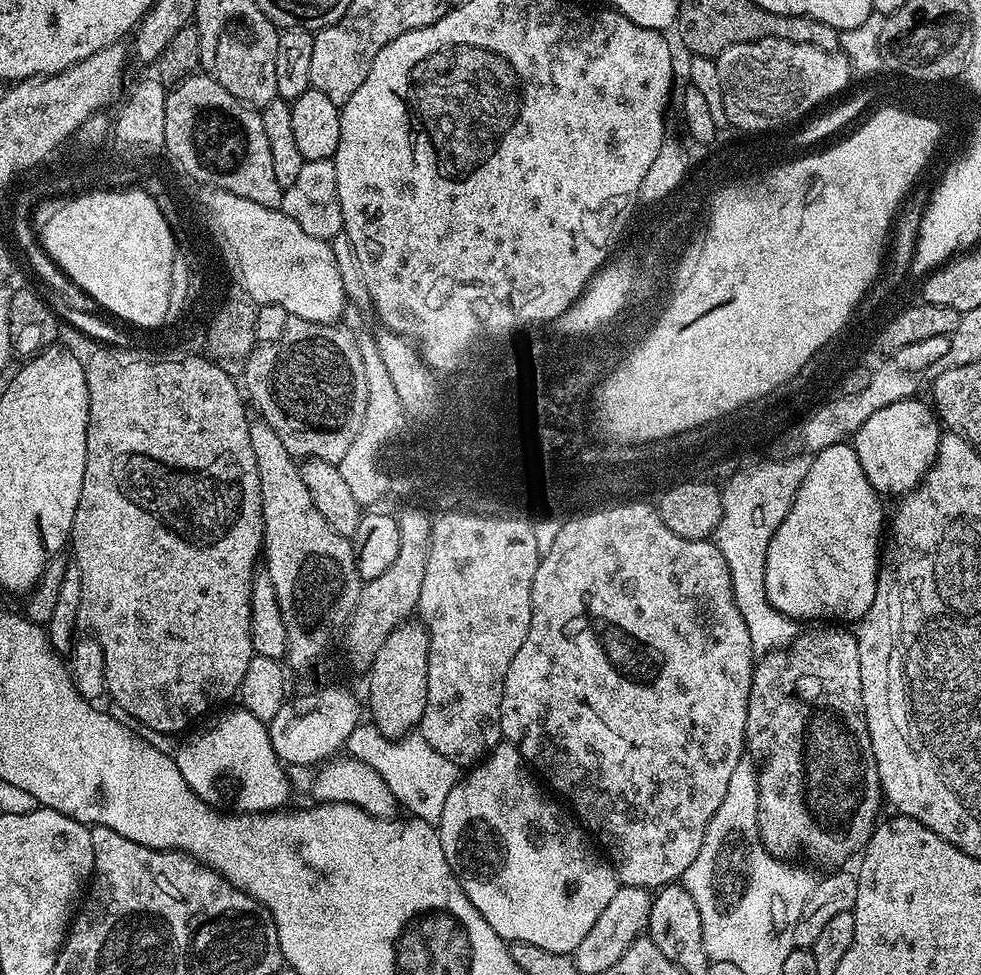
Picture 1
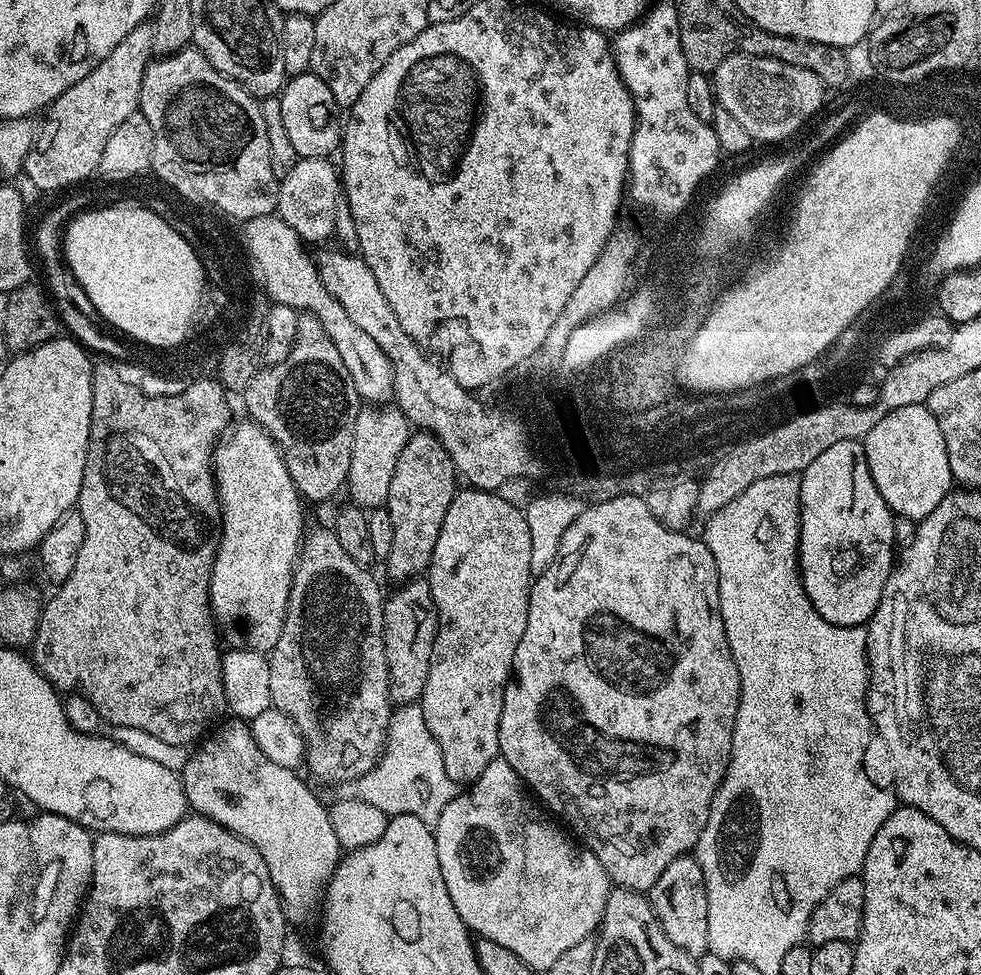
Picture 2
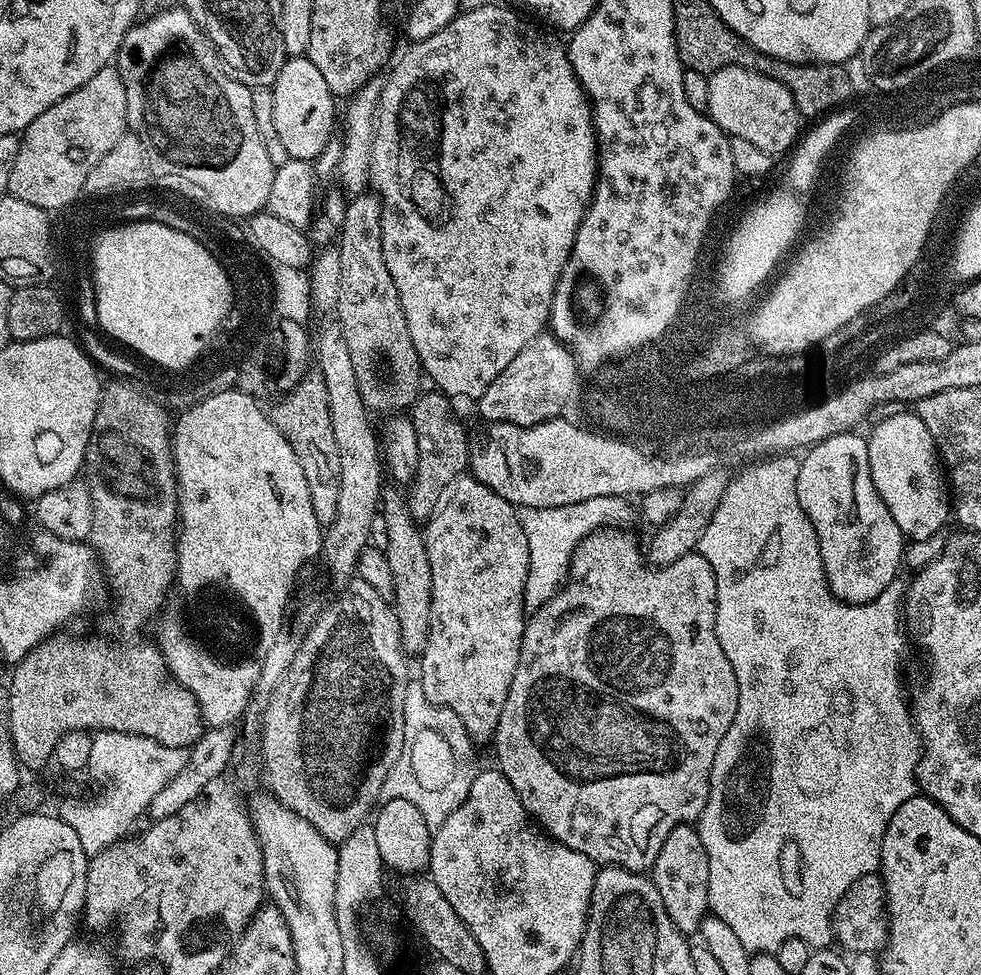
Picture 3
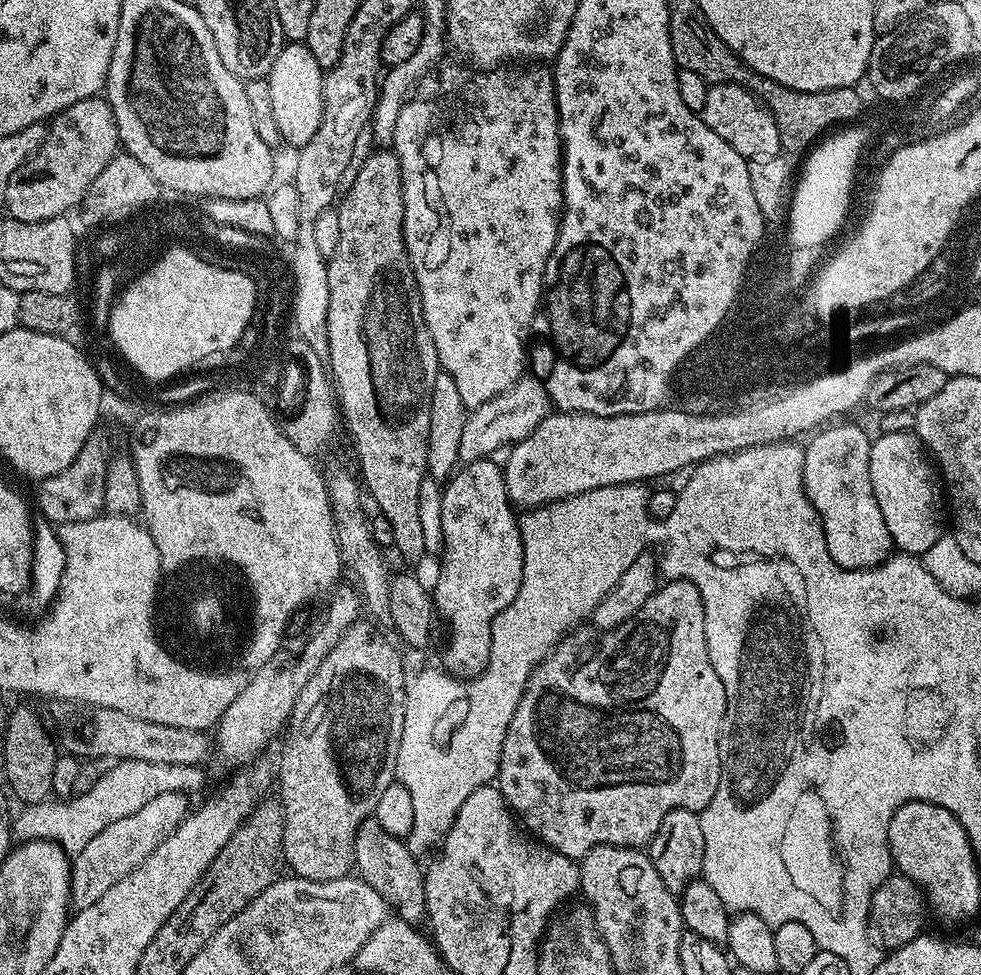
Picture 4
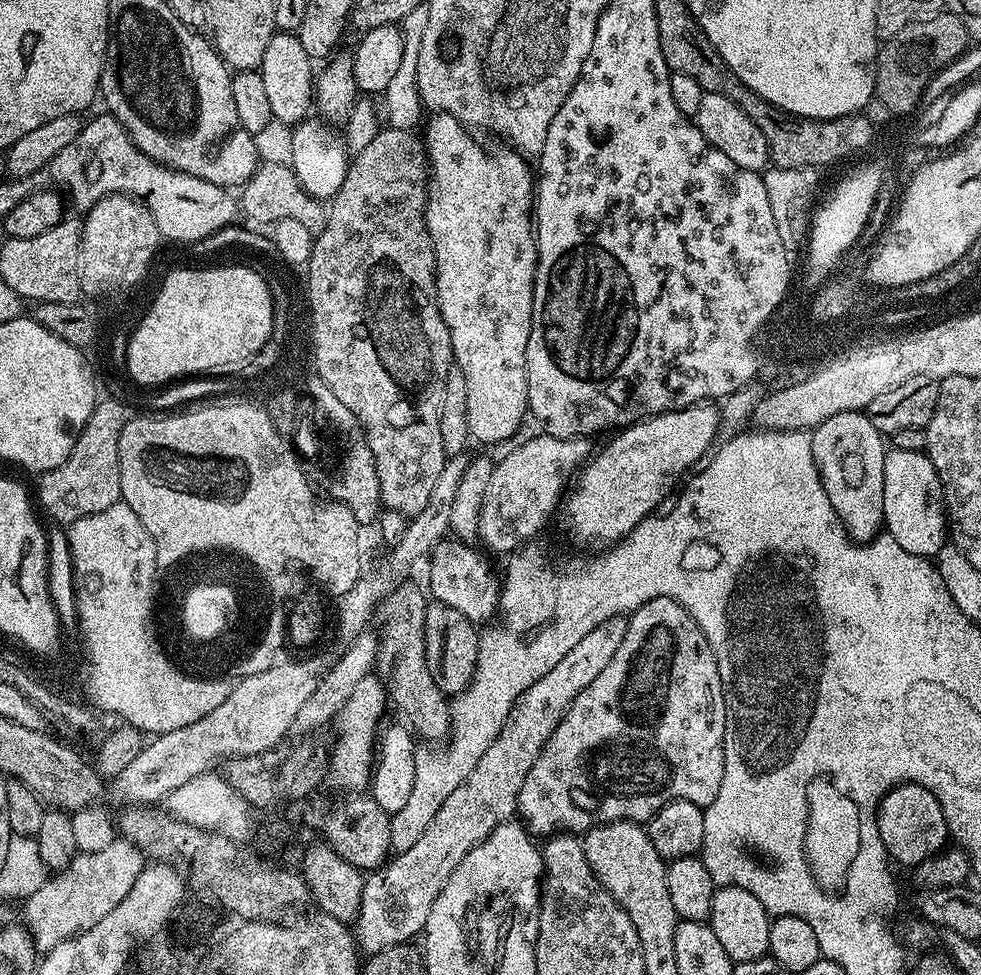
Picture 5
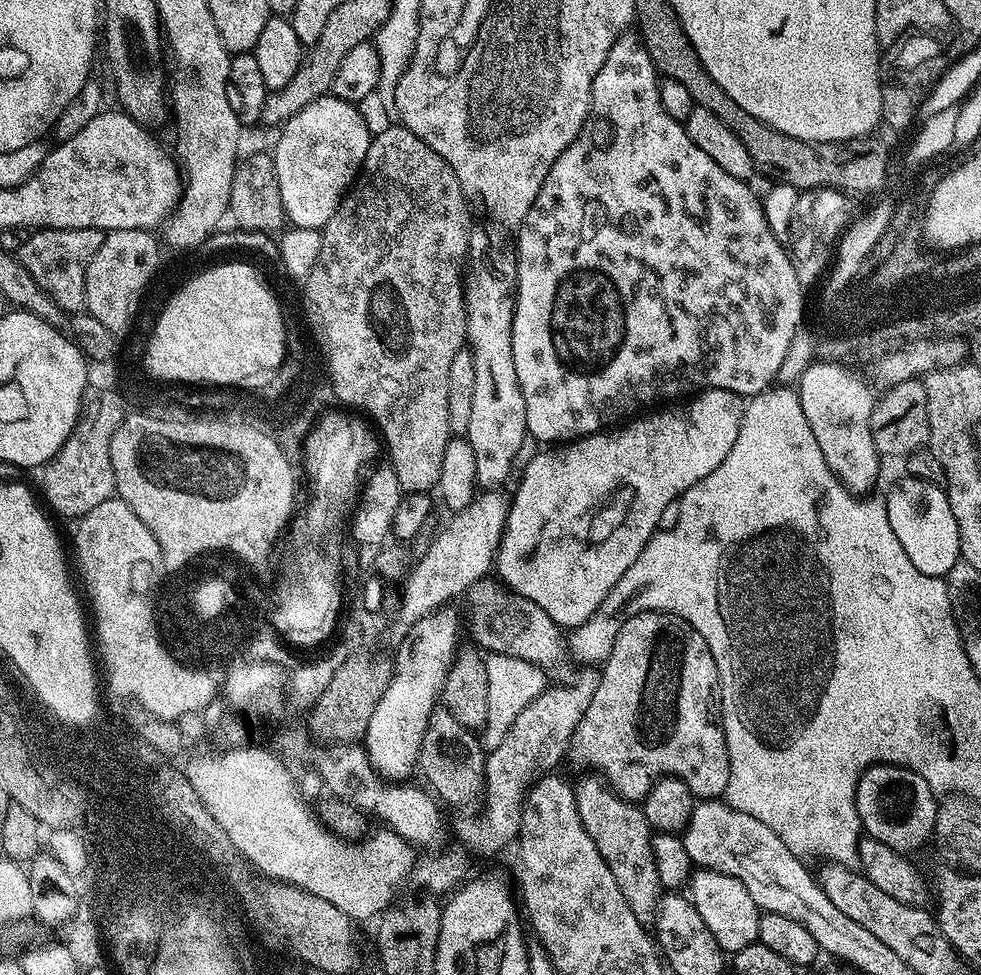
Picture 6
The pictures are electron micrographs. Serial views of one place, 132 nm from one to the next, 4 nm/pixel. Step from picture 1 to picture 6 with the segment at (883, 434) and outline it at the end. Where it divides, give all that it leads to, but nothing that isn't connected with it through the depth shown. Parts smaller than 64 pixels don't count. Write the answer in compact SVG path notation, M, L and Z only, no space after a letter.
M905 475L903 479L889 490L888 496L886 495L884 500L894 535L898 537L898 542L902 542L902 550L906 550L910 562L914 562L914 566L918 570L922 570L922 574L941 578L947 577L951 568L962 558L960 555L958 522L954 522L954 510L950 510L947 491L941 485L924 481L920 477Z

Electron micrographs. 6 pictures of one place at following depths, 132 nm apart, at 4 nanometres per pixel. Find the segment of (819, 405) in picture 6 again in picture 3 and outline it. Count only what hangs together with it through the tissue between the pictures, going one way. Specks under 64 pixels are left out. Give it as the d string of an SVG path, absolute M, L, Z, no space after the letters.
M855 431L843 432L813 444L803 453L796 483L798 502L818 534L818 546L828 585L843 604L868 604L876 600L882 590L897 583L896 571L902 568L906 545L904 532L898 530L898 522L894 522L890 510L886 510L886 502L882 502L874 486L874 478L870 474L868 441L863 435L856 435L860 434Z

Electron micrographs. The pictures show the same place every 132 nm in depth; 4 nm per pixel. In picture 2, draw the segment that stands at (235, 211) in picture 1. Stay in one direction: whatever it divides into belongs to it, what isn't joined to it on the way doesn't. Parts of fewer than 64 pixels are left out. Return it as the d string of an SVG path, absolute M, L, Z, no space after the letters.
M276 214L244 222L248 230L252 265L256 276L260 277L260 284L269 301L297 310L306 310L307 315L316 316L318 322L322 322L330 342L338 346L338 354L342 354L342 363L346 365L346 370L350 370L350 378L354 378L354 386L361 401L372 406L387 405L394 396L394 378L386 354L382 354L378 342L374 342L374 338L370 338L370 334L362 330L362 326L354 326L350 314L346 314L346 310L342 310L340 303L322 286L315 259L304 253L305 245L300 236L294 234L294 230L290 230L290 226L286 226L286 222Z

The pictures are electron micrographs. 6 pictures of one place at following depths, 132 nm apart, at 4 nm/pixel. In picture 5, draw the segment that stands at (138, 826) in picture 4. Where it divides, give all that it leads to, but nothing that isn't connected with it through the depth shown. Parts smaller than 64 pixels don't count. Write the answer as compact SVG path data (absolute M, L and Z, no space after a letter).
M115 838L110 846L93 852L77 851L72 861L51 880L45 879L23 901L23 923L32 936L32 943L41 953L47 954L54 946L66 942L79 932L86 931L94 922L102 922L134 886L138 874L146 867L146 857L130 841Z

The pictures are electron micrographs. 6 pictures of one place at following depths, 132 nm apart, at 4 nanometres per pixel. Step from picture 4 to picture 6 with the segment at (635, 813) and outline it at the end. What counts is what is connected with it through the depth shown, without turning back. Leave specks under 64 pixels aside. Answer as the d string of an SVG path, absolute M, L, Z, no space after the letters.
M638 612L629 615L621 623L620 633L614 642L612 652L607 660L603 661L600 681L594 690L594 698L590 698L590 706L586 706L586 714L582 718L582 722L578 722L572 735L570 756L573 756L580 764L592 764L591 771L603 777L608 787L617 796L621 796L623 800L643 801L653 784L662 776L676 776L682 782L686 782L686 786L690 786L693 797L700 800L714 800L723 797L726 782L730 782L730 758L726 750L724 726L720 722L718 666L714 662L714 654L710 654L710 650L702 638L702 634L698 634L698 630L694 630L694 626L690 626L690 622L686 622L681 616L675 616L669 612Z

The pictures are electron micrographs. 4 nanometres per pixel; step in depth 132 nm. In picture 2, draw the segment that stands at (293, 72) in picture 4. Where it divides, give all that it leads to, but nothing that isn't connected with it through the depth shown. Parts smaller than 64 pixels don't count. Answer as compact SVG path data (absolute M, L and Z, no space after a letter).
M309 70L301 76L291 77L278 95L282 106L282 122L286 126L286 135L290 137L297 157L331 157L339 149L342 139L342 109L334 102L330 86L326 86L322 78L318 78Z

